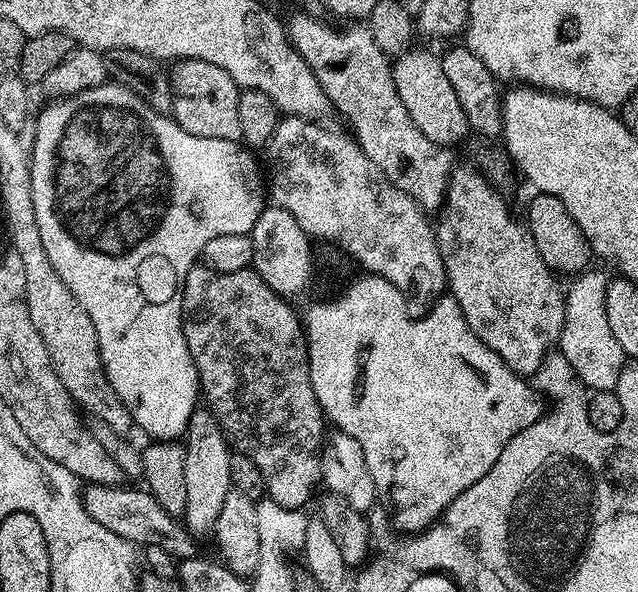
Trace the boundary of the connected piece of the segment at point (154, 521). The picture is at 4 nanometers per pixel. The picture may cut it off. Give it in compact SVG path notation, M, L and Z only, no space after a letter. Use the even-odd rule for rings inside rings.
M131 484L118 486L92 486L84 485L81 490L83 507L97 524L105 524L109 532L117 532L125 541L136 547L165 546L167 551L177 560L196 557L196 535L187 529L186 525L176 515L165 512L161 508L159 498L152 494L150 489L134 490Z

